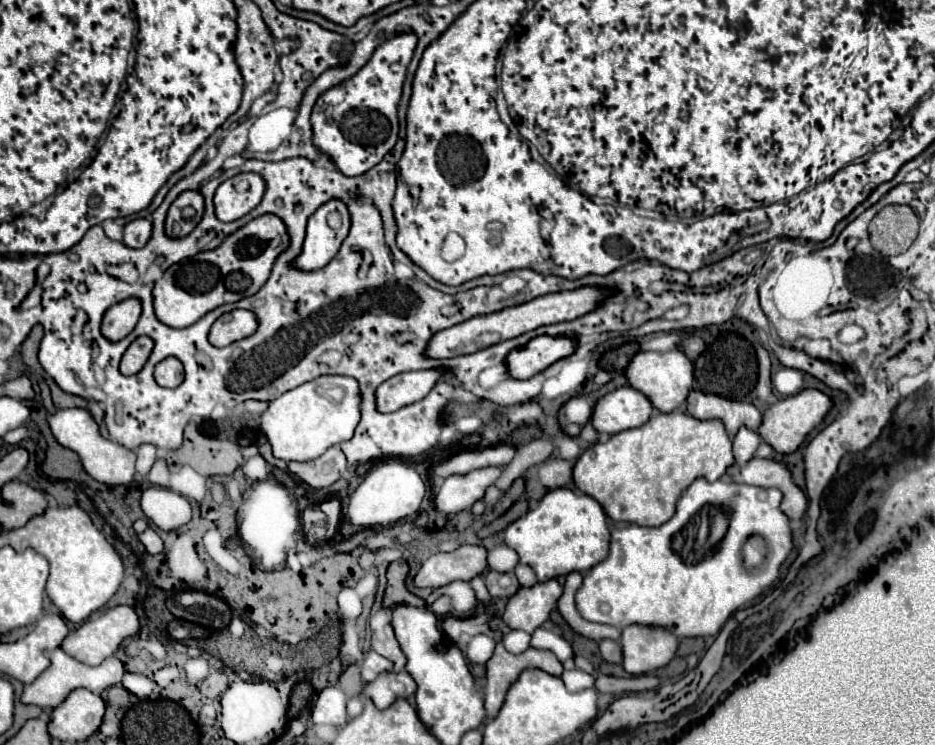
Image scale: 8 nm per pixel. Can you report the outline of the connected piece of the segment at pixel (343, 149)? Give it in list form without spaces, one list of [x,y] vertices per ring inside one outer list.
[[[403,33],[379,45],[365,67],[347,81],[325,91],[313,107],[313,143],[327,153],[345,175],[363,175],[377,165],[395,145],[399,134],[397,116],[403,79],[417,45],[415,33]]]

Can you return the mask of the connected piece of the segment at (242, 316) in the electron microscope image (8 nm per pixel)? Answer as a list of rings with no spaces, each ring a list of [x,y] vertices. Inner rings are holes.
[[[233,309],[231,313],[225,313],[213,323],[209,341],[215,347],[225,347],[225,345],[231,345],[233,341],[251,337],[257,331],[257,327],[259,327],[259,321],[253,311]]]

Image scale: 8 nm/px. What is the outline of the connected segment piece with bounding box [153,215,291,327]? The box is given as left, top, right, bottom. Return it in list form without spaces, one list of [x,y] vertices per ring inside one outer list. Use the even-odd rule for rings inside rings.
[[[261,215],[227,237],[217,249],[171,265],[155,283],[155,315],[169,327],[189,327],[205,313],[255,295],[271,275],[277,257],[289,247],[287,225],[277,215]]]

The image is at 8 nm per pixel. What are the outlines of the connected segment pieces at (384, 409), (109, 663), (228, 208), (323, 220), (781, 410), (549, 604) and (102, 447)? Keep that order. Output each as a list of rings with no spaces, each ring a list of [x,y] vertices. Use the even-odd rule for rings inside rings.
[[[437,367],[423,371],[407,371],[387,379],[383,385],[379,385],[375,393],[377,409],[381,413],[391,413],[405,405],[421,401],[447,373],[451,373],[447,367]]]
[[[55,649],[51,653],[47,653],[47,657],[51,659],[51,665],[31,683],[31,685],[25,685],[23,689],[23,695],[21,695],[21,703],[31,703],[31,705],[39,705],[41,709],[49,707],[49,709],[55,709],[57,705],[61,705],[65,701],[65,697],[75,691],[75,689],[89,689],[97,695],[101,695],[105,689],[117,685],[121,679],[123,679],[123,663],[117,659],[117,657],[109,657],[107,661],[103,661],[101,665],[97,667],[91,667],[91,665],[85,665],[77,659],[73,659],[71,655],[67,655],[63,649]]]
[[[239,173],[217,187],[215,215],[221,221],[237,221],[255,209],[263,195],[265,179],[259,173]]]
[[[341,199],[323,203],[307,223],[307,237],[303,253],[295,259],[295,267],[303,271],[315,271],[327,265],[339,251],[343,239],[351,227],[351,215]]]
[[[803,389],[797,395],[783,397],[775,405],[771,405],[763,413],[763,423],[759,427],[759,435],[777,451],[777,453],[793,453],[797,447],[807,439],[807,435],[823,421],[823,417],[829,413],[833,407],[833,401],[829,395],[817,389]]]
[[[557,579],[535,583],[533,587],[519,587],[519,591],[509,599],[505,607],[503,621],[511,629],[533,633],[549,619],[549,613],[555,609],[561,593],[563,589]]]
[[[59,409],[49,417],[49,427],[53,437],[67,449],[73,449],[85,467],[85,471],[99,483],[105,485],[127,485],[135,475],[135,453],[119,443],[103,439],[99,425],[87,409]]]

